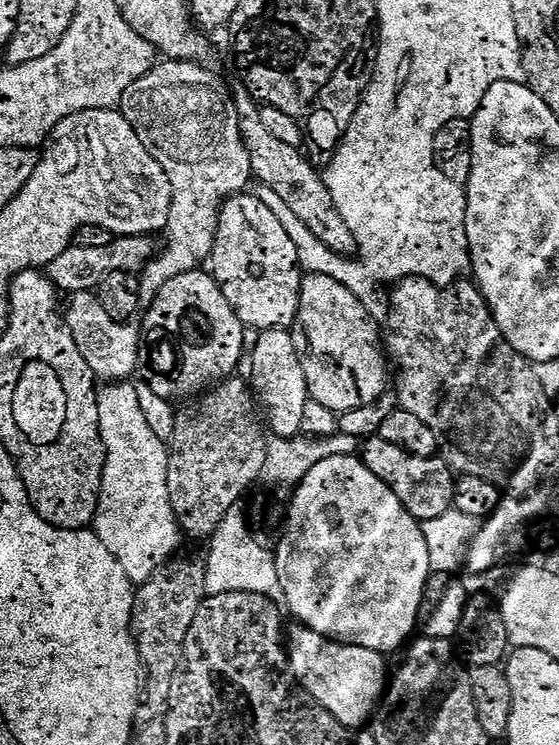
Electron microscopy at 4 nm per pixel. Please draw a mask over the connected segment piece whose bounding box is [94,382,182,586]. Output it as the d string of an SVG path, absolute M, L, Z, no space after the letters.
M116 382L104 393L99 393L96 405L96 415L98 417L98 436L104 443L104 473L98 480L98 499L96 501L96 518L94 521L94 531L102 546L114 556L118 566L122 568L128 581L133 585L145 584L163 564L168 563L177 555L176 547L182 541L182 529L176 522L176 515L172 512L172 507L168 501L168 489L165 481L148 473L148 460L144 457L144 452L140 449L142 440L136 436L131 419L134 414L130 408L139 408L140 400L136 398L135 392L131 388L131 383Z

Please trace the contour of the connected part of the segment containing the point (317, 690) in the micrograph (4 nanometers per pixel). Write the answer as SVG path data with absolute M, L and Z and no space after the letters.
M296 626L293 632L291 629L286 640L286 647L288 649L290 671L295 676L297 685L311 696L315 704L322 705L343 728L363 729L362 726L371 718L372 711L375 708L377 711L386 691L385 657L374 650L354 648L350 644L337 644L303 626Z

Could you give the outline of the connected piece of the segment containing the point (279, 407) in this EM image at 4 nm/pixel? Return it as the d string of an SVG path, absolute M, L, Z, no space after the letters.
M284 326L266 328L257 335L260 337L257 338L256 345L253 348L251 345L250 348L250 356L252 352L250 388L254 393L255 403L262 409L267 431L273 437L289 440L301 433L304 423L303 411L306 410L310 397L297 341L293 333L291 336L286 329Z

